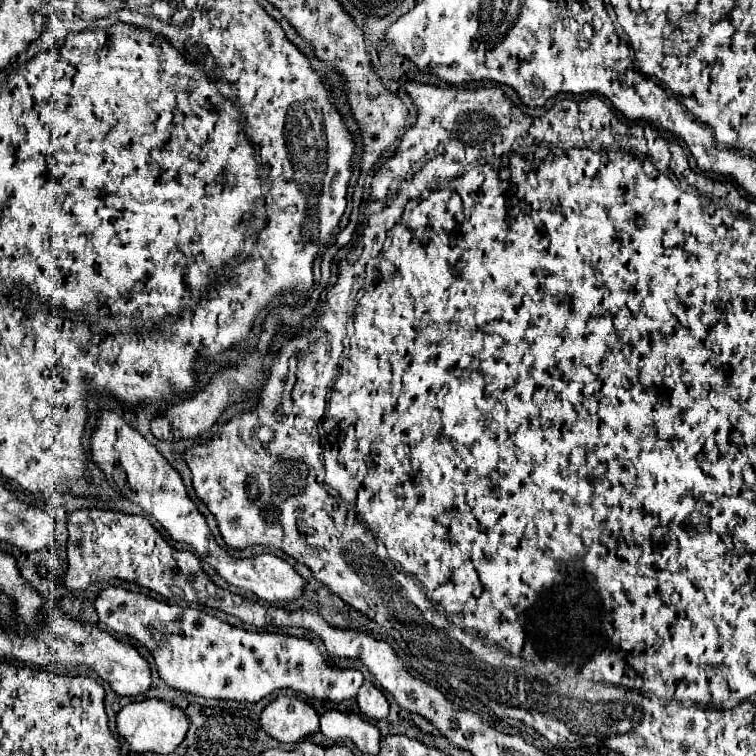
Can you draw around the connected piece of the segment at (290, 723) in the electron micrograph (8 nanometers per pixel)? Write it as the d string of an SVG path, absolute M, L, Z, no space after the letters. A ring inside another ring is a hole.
M279 694L261 712L261 726L279 742L295 744L319 730L319 714L305 700Z

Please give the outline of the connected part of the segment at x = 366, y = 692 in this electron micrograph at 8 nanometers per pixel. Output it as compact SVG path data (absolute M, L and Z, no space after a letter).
M363 680L363 686L359 688L359 694L357 694L357 704L363 714L367 714L369 718L375 718L375 720L383 720L385 714L389 714L387 698L369 680Z

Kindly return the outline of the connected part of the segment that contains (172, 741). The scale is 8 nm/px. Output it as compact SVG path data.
M147 698L141 702L131 702L117 714L119 736L125 738L135 752L157 752L171 754L185 738L189 730L189 716L175 704L159 698Z

